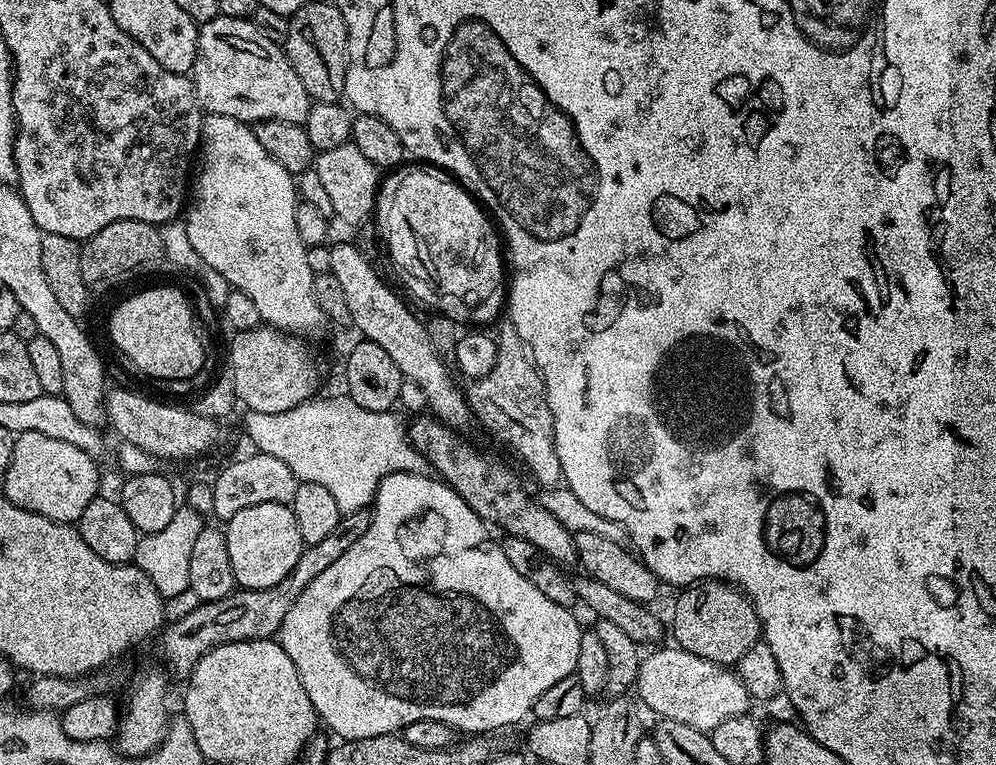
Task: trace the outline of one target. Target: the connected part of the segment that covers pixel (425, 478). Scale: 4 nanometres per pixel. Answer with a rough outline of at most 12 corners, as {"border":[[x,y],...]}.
{"border":[[432,474],[278,642],[341,741],[492,734],[582,625]]}

